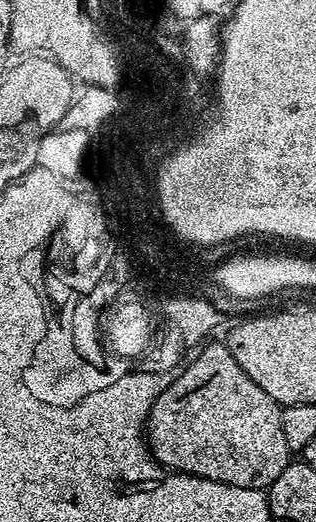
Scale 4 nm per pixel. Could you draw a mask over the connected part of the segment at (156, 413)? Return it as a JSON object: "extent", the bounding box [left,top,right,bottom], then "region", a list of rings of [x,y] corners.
{"extent":[144,343,292,491],"region":[[[218,343],[218,345],[208,346],[182,374],[179,372],[175,376],[174,382],[158,396],[156,403],[152,403],[150,416],[146,419],[144,436],[150,456],[158,462],[163,470],[176,473],[190,473],[193,477],[203,477],[204,479],[219,481],[220,483],[228,483],[232,487],[248,487],[249,489],[266,491],[279,477],[280,471],[284,471],[284,467],[290,464],[292,460],[292,451],[288,447],[288,442],[284,440],[284,426],[280,424],[282,410],[283,406],[274,401],[272,395],[268,395],[268,391],[264,391],[264,387],[260,387],[260,383],[248,379],[248,371],[244,371],[244,367],[240,367],[240,363],[236,363],[236,359],[232,356],[229,349],[226,348],[225,344]]]}

